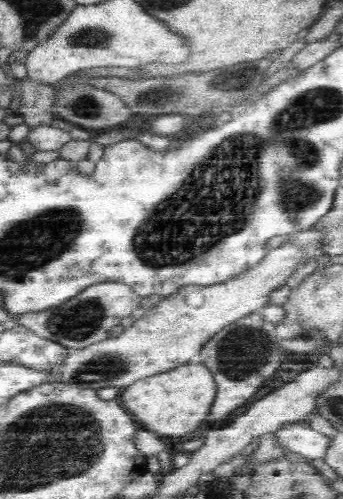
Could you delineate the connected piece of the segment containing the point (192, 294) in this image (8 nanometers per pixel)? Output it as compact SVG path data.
M306 230L294 235L284 248L270 250L266 260L240 278L216 286L190 285L180 288L147 310L142 320L125 328L120 336L106 338L104 342L80 350L67 350L66 358L56 368L47 371L49 377L45 378L45 382L94 390L104 387L123 390L148 376L197 362L201 348L219 330L266 306L269 293L285 284L291 268L300 259L321 255L317 247L318 233Z

